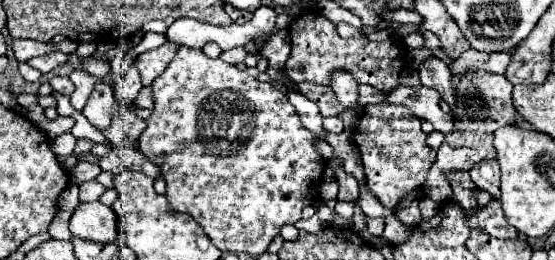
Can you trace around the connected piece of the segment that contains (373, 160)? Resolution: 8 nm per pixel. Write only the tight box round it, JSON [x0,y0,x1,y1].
[355,105,435,209]

